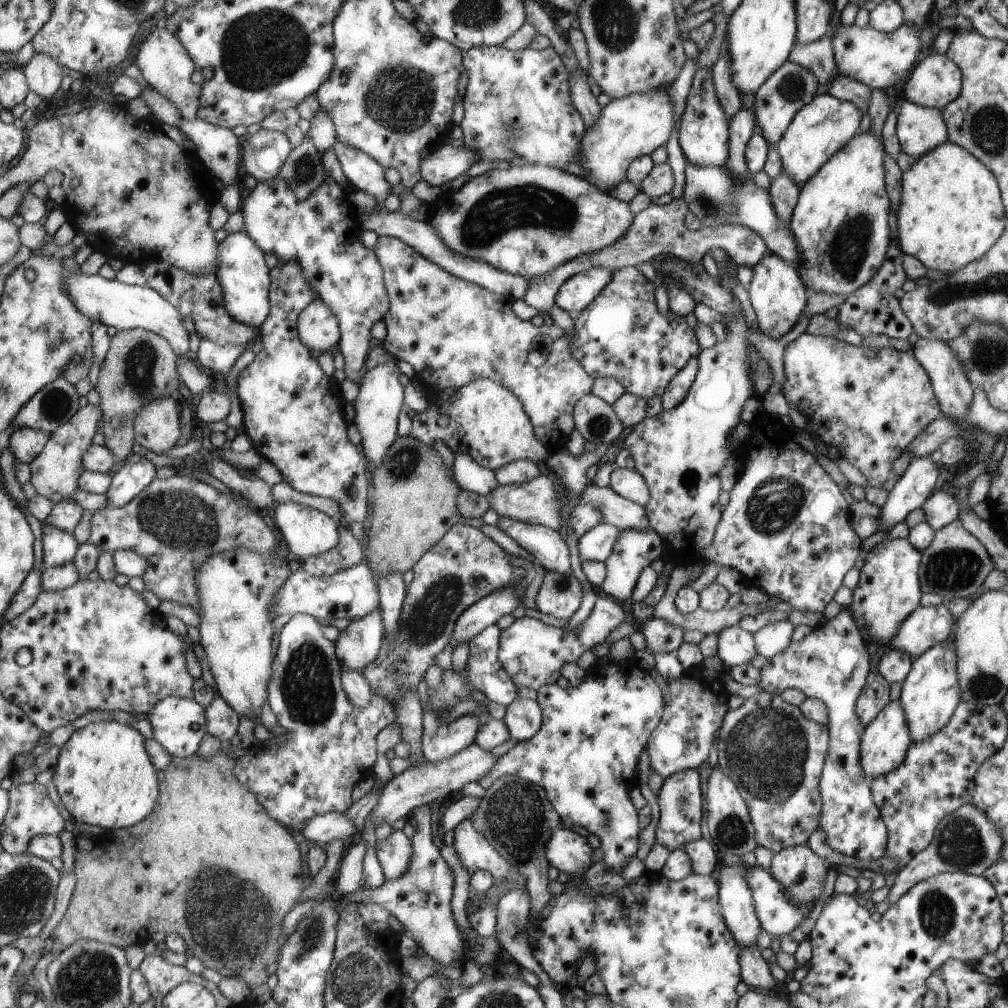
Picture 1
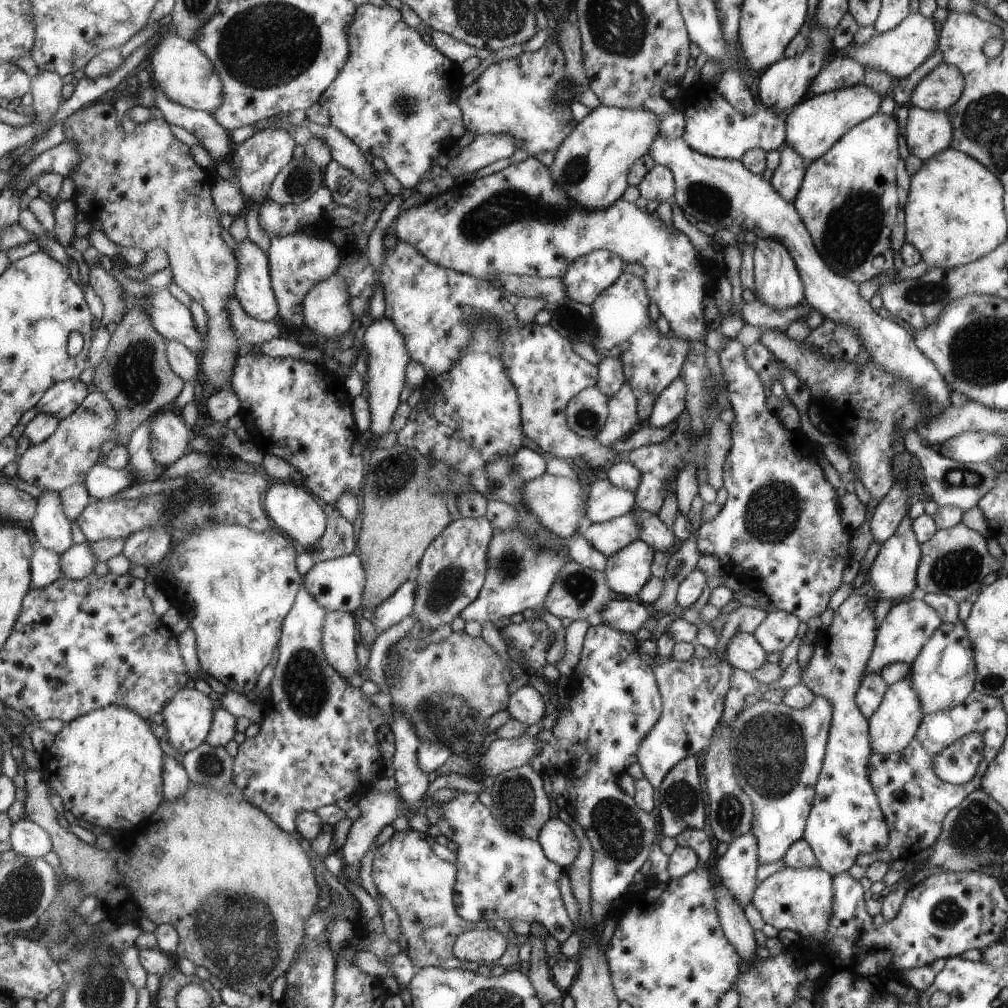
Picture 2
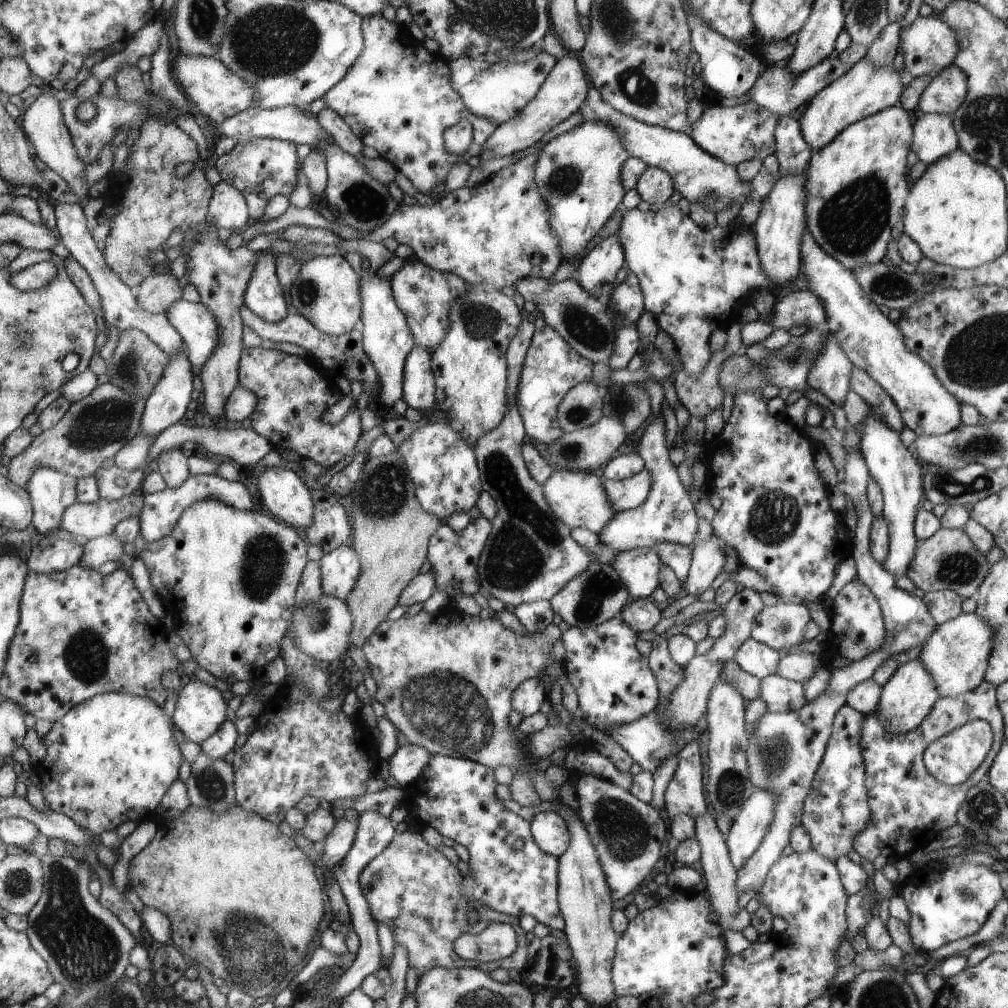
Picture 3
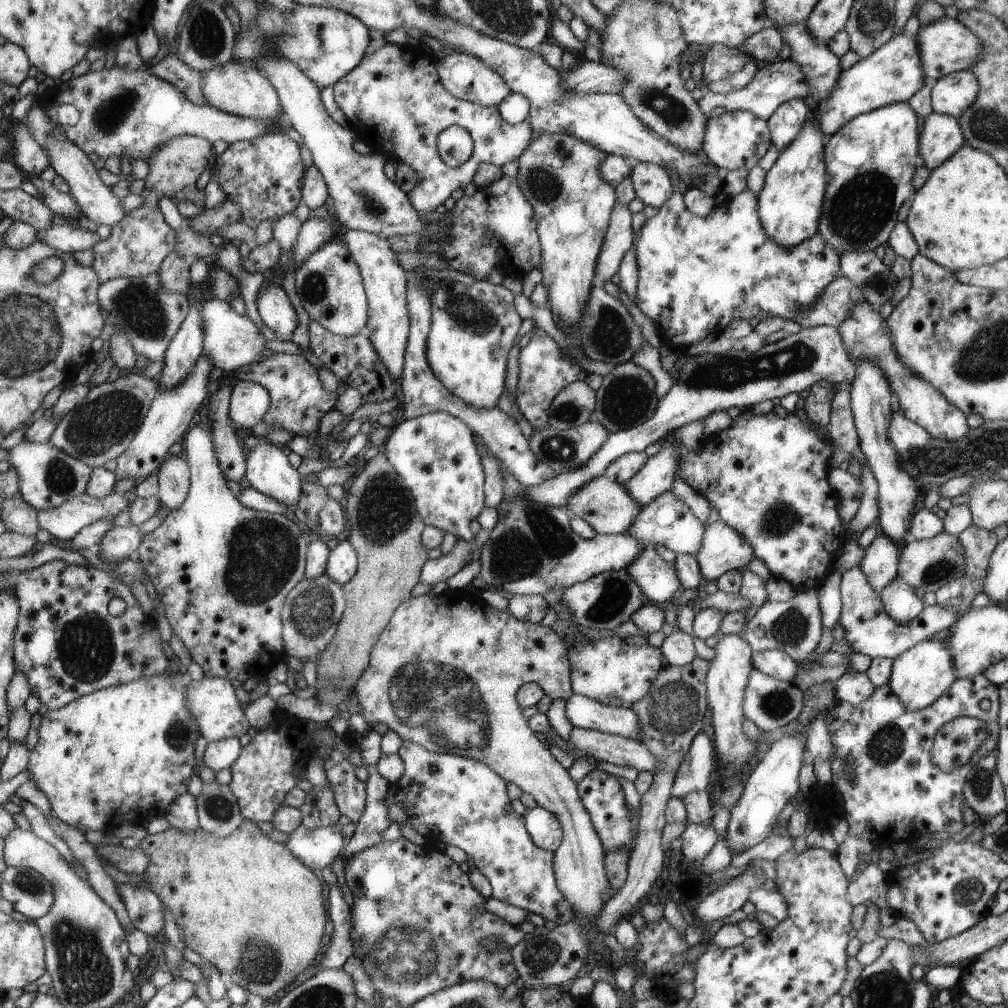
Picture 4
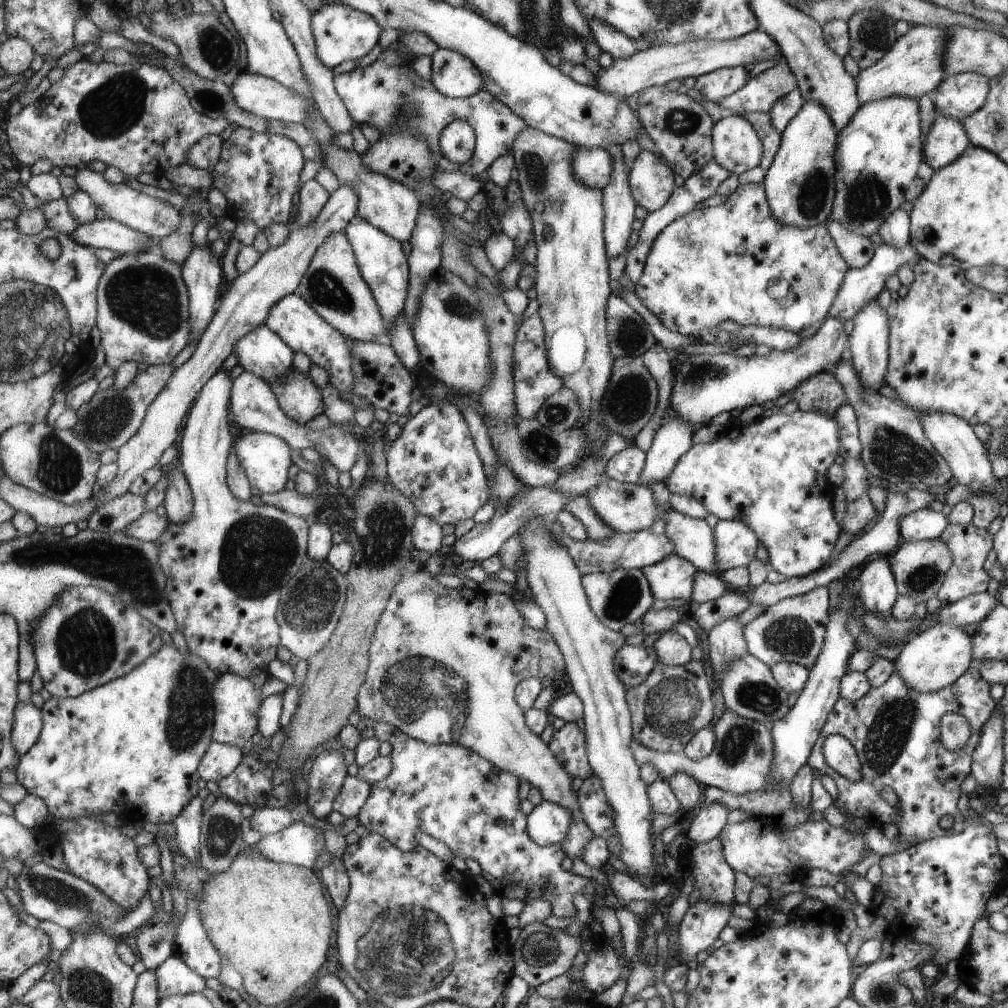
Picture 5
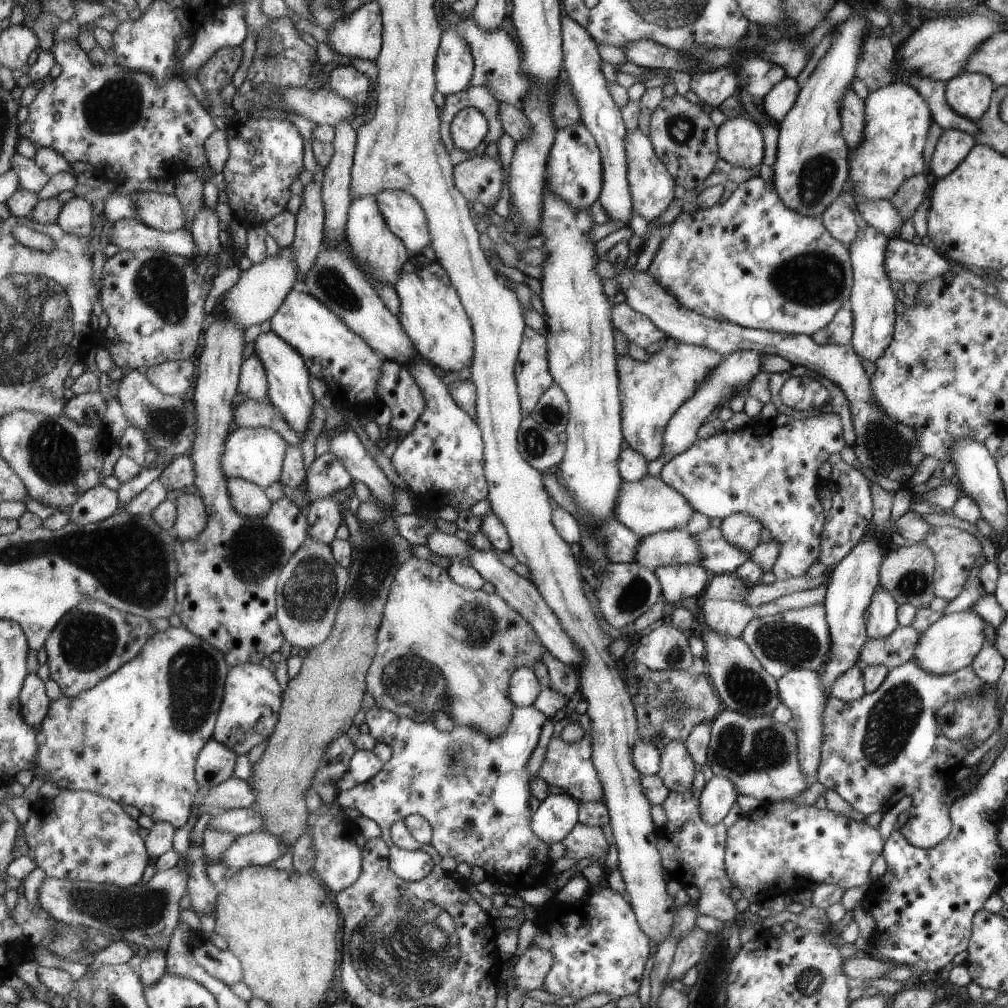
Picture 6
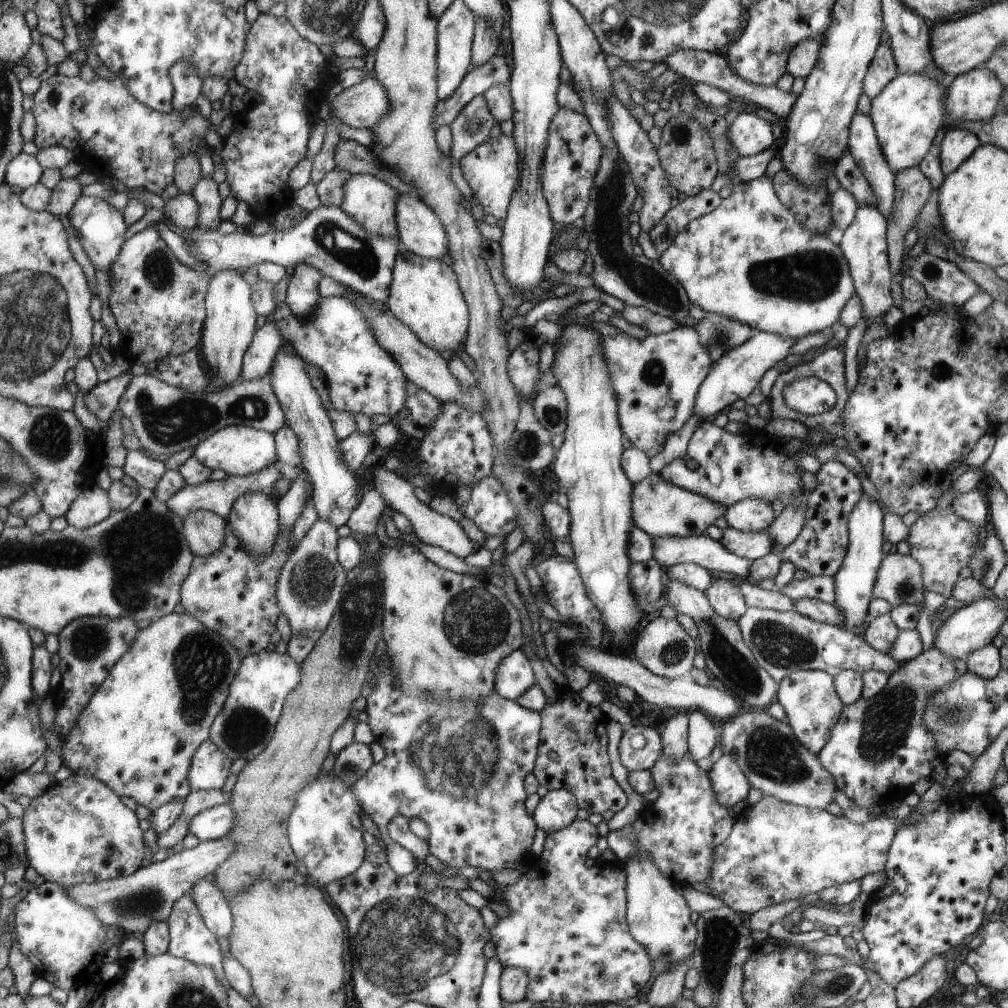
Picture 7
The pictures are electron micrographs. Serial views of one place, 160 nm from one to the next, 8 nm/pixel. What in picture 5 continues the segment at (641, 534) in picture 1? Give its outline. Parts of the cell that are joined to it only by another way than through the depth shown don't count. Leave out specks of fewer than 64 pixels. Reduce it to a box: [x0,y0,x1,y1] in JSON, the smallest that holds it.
[641,554,697,600]

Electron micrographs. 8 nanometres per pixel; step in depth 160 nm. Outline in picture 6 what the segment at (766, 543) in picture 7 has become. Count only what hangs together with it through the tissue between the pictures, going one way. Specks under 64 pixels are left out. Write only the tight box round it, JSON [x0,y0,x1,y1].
[693,527,752,576]

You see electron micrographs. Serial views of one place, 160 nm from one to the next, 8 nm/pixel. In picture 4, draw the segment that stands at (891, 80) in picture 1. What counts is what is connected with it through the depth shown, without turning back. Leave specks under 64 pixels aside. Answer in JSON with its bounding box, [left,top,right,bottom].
[915,17,985,80]

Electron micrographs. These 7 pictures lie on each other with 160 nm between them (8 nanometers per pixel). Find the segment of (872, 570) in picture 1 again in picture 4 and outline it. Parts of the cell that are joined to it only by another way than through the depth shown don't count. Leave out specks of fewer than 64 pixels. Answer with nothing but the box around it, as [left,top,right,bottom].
[849,361,917,542]

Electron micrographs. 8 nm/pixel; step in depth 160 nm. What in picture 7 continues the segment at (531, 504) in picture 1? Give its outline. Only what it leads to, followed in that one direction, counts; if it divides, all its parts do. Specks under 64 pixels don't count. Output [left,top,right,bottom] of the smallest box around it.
[632,472,725,537]

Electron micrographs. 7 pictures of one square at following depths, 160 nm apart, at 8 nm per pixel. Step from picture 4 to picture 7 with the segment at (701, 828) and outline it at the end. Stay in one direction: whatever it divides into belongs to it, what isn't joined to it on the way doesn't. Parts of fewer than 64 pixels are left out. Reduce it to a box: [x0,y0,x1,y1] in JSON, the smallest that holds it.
[707,754,750,810]

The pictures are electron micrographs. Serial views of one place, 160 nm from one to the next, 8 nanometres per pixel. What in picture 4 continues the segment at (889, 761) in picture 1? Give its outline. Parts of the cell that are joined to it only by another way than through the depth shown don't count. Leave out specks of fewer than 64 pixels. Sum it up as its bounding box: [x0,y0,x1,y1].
[888,638,954,710]

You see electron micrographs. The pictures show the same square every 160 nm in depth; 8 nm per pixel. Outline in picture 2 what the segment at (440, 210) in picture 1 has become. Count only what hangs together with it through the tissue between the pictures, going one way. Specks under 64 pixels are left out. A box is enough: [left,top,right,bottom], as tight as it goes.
[393,157,713,438]

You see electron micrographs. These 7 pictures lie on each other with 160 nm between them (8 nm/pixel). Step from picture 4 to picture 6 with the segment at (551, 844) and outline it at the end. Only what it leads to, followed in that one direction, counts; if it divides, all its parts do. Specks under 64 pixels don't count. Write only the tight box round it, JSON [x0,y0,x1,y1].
[533,793,579,844]

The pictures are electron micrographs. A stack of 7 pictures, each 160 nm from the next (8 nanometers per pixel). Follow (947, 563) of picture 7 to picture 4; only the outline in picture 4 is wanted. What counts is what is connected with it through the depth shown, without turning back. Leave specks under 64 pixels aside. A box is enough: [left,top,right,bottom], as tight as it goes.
[935,524,998,613]

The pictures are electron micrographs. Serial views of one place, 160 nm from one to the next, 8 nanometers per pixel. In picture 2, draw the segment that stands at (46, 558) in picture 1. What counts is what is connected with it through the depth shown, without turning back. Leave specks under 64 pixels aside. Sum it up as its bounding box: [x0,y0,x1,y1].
[30,489,73,554]

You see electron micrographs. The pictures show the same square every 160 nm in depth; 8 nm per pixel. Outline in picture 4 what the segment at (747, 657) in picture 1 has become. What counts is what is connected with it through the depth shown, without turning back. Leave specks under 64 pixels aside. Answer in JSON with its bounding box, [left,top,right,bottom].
[752,650,797,682]

